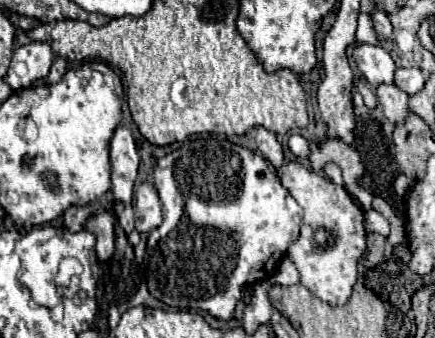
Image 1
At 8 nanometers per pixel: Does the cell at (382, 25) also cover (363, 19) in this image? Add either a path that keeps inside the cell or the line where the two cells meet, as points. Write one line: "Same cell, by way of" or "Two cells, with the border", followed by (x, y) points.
Two cells, with the border (370, 13), (370, 18), (372, 19), (374, 30), (383, 41)

